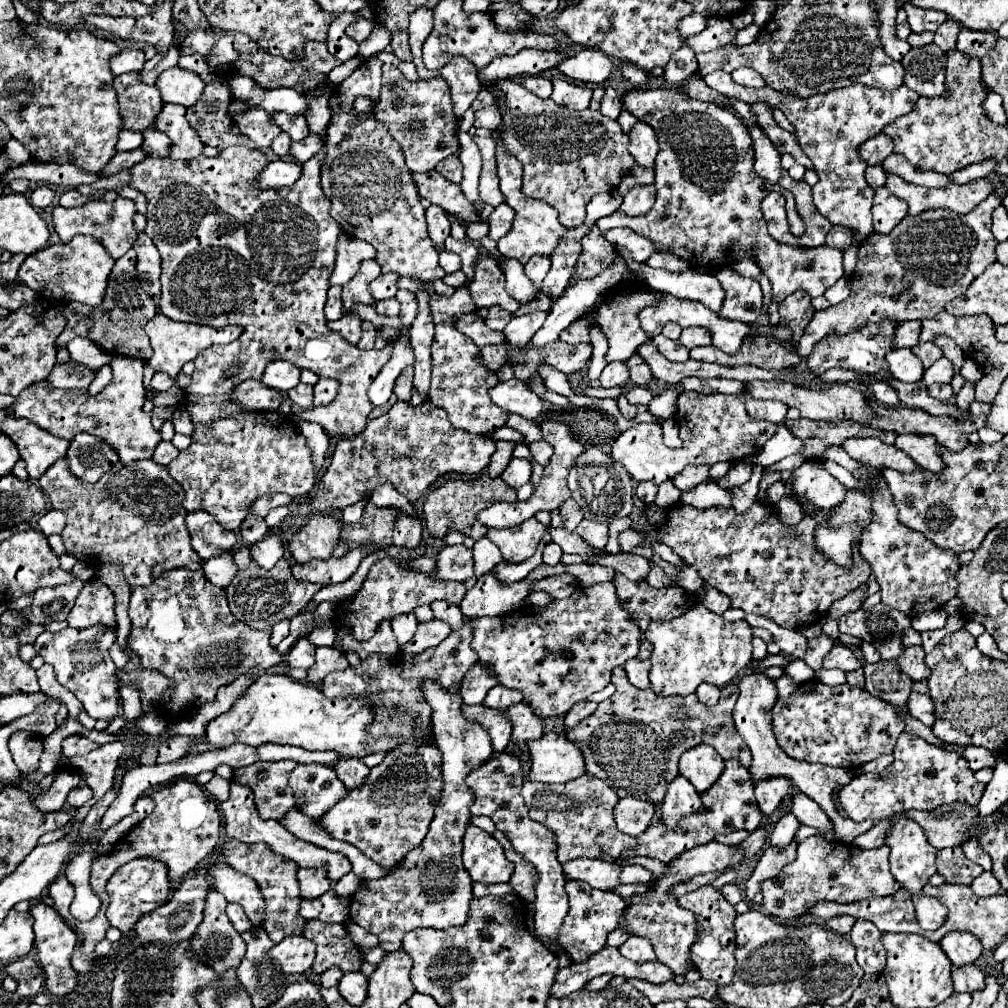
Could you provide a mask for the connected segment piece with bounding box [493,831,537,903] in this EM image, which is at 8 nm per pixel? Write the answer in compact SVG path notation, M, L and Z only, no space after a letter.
M495 831L493 837L501 843L501 847L505 849L505 855L509 861L515 863L515 875L513 879L509 881L509 885L513 887L513 891L527 903L533 903L535 899L535 883L537 883L537 873L535 873L535 867L523 857L523 855L517 855L517 851L513 849L511 841L503 835L503 831Z

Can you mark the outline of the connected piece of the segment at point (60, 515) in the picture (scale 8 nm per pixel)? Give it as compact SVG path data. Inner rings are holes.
M51 509L51 511L47 511L47 513L37 521L37 525L39 525L39 529L41 529L45 535L61 533L63 527L65 527L65 511Z

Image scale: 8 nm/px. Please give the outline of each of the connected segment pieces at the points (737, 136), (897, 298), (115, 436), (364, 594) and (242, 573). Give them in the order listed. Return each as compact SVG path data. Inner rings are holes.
M631 89L621 97L621 105L641 123L655 129L659 141L653 183L657 197L647 215L627 217L613 213L603 217L597 223L601 233L611 227L629 227L637 235L655 241L661 251L673 253L703 269L715 265L715 271L719 271L739 259L751 259L769 277L773 287L771 299L777 303L799 289L811 297L819 297L843 277L843 251L833 247L797 249L777 243L767 233L759 205L771 191L781 191L785 197L787 221L795 236L804 233L805 223L797 215L793 195L779 185L767 183L753 171L749 133L737 115L721 105L703 103L671 89Z
M991 195L969 215L923 211L921 215L905 217L889 235L871 235L865 239L859 245L855 273L849 279L849 297L813 315L799 341L799 355L809 357L815 343L827 335L855 333L869 323L933 319L945 309L947 301L963 295L971 281L997 261L991 213L999 205L1001 199Z
M113 357L109 363L113 371L113 383L105 387L97 395L89 395L87 391L79 389L57 389L49 385L49 381L33 383L27 387L19 397L17 405L13 405L15 417L25 417L35 425L43 427L45 431L73 441L77 433L91 433L113 447L119 455L121 463L137 461L137 459L151 459L157 443L161 441L161 433L153 429L151 417L143 413L145 403L145 389L143 386L143 372L145 362L134 357Z
M385 557L379 563L373 565L373 569L369 571L363 587L359 589L359 593L337 605L335 609L335 621L337 623L349 623L353 627L353 637L357 641L365 641L373 637L373 631L377 629L381 619L393 619L395 615L401 613L413 613L415 607L419 605L431 605L433 601L447 601L453 605L461 605L463 597L467 593L465 583L459 581L433 581L423 573L411 571L411 569L403 569L399 559L391 559Z
M241 545L235 551L233 561L237 565L237 575L225 587L227 603L231 613L253 629L271 629L275 623L299 615L303 607L311 601L311 597L321 589L313 583L297 583L297 579L293 579L291 575L291 565L285 559L277 561L277 565L271 571L257 567L249 557L247 545Z

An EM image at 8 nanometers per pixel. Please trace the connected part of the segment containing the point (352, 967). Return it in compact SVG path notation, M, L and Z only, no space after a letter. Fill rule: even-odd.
M317 919L307 921L303 937L317 945L317 957L311 967L317 975L331 967L341 967L343 973L359 971L365 961L361 947L349 939L343 923L321 923Z

